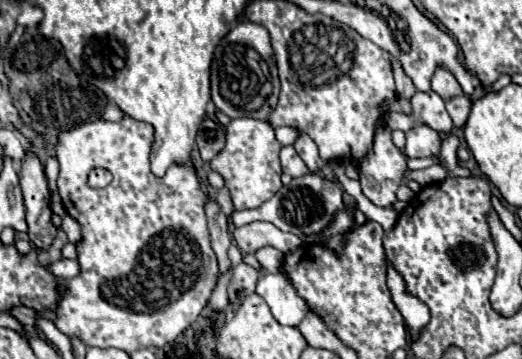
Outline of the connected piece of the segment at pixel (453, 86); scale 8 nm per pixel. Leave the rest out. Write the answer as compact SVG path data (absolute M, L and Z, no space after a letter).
M440 67L436 69L436 73L432 77L432 91L438 93L444 101L448 101L448 99L452 99L456 95L464 95L464 91L462 91L460 83L456 81L456 77L450 71L440 69Z

